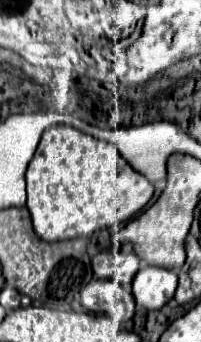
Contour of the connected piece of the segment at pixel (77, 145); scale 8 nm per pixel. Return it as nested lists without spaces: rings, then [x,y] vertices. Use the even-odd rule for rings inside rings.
[[[54,125],[42,135],[34,159],[26,171],[26,207],[32,213],[34,231],[44,241],[64,241],[76,237],[88,237],[94,231],[110,225],[118,225],[142,211],[154,195],[154,187],[146,177],[134,171],[128,161],[114,149],[114,145],[94,139],[74,127]]]

